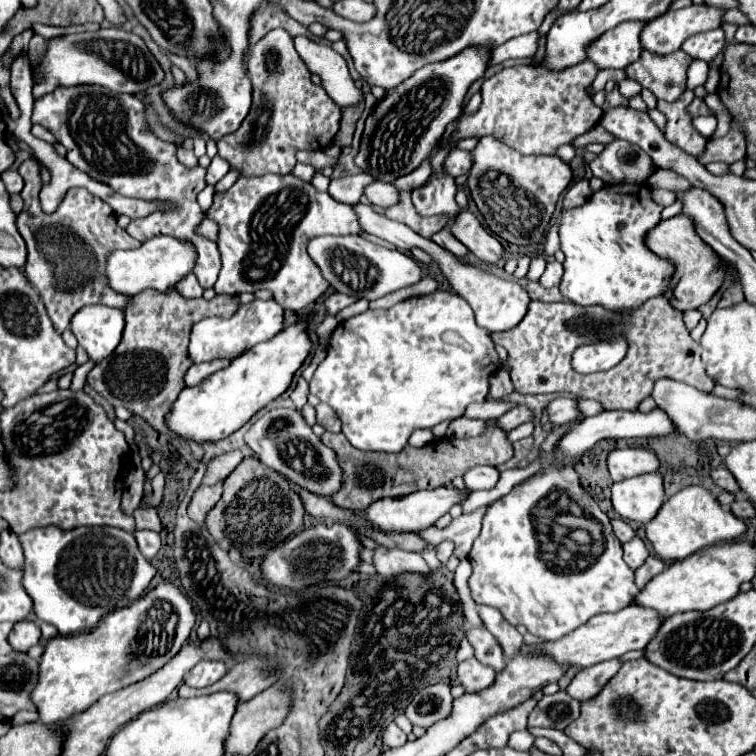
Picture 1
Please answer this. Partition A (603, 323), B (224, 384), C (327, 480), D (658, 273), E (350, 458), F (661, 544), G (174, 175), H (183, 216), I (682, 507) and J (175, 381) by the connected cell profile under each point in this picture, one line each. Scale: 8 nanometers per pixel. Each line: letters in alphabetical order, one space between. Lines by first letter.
A
B
C
D
E
F I
G H
J

